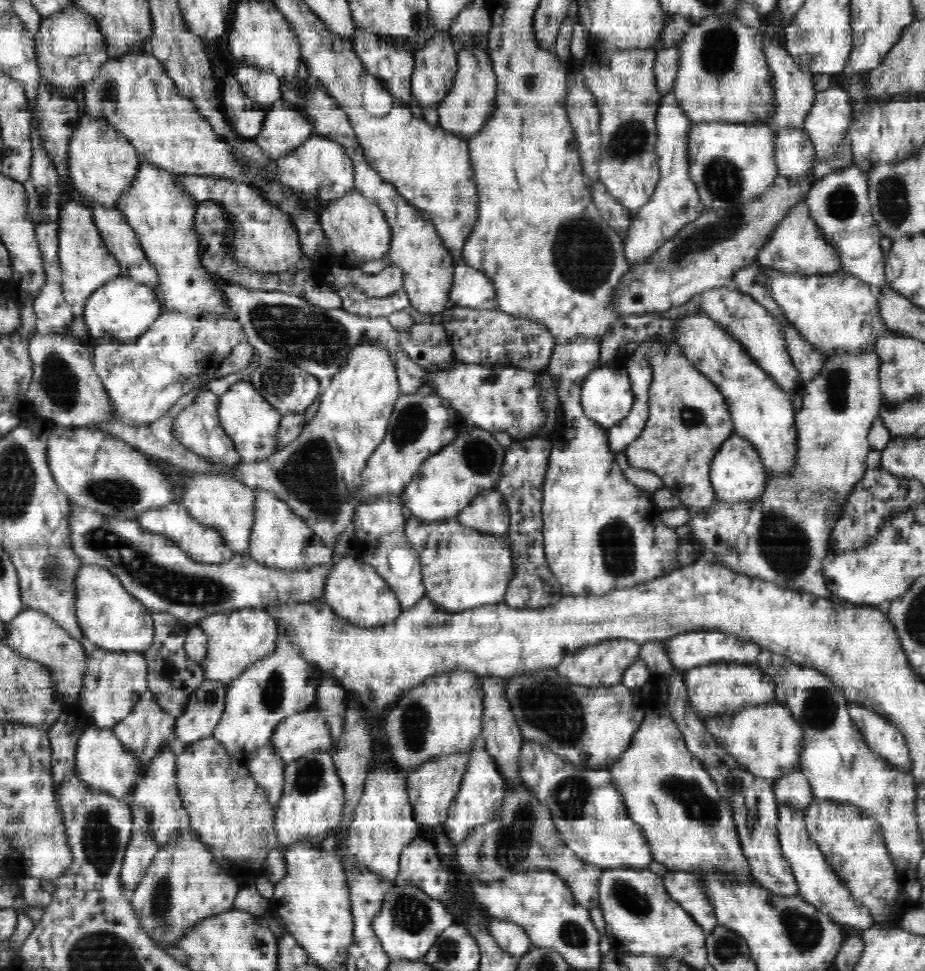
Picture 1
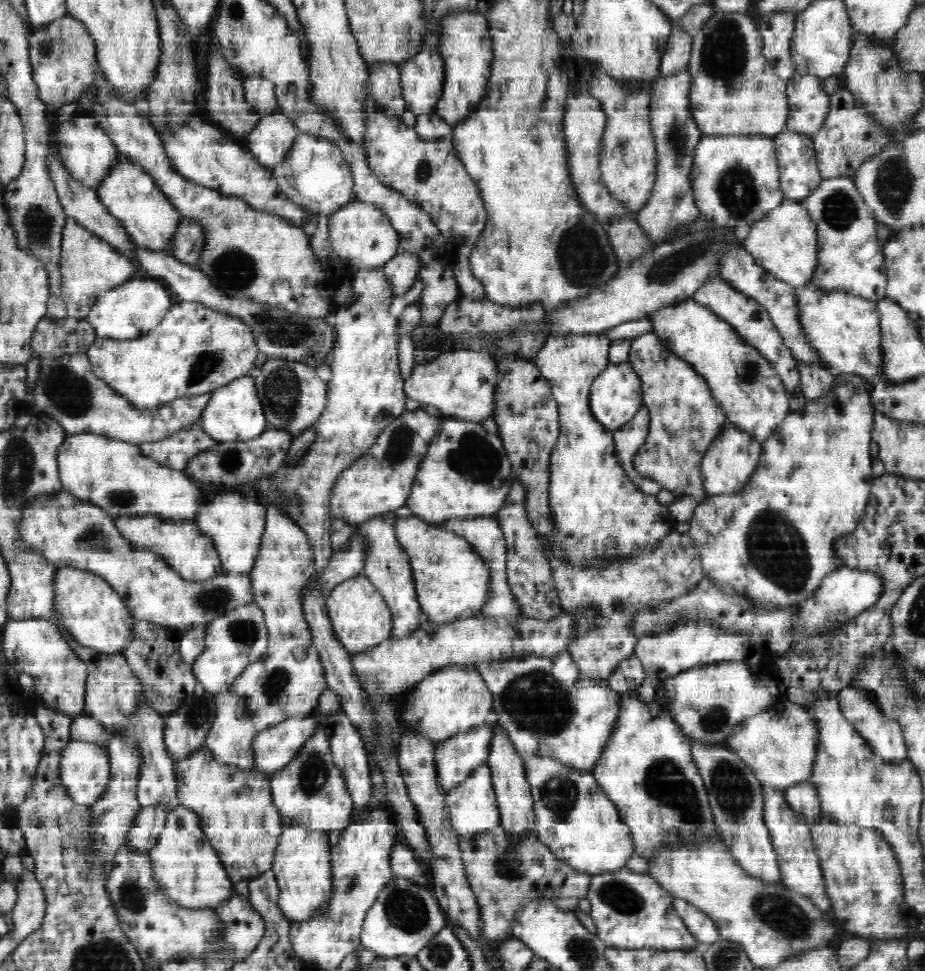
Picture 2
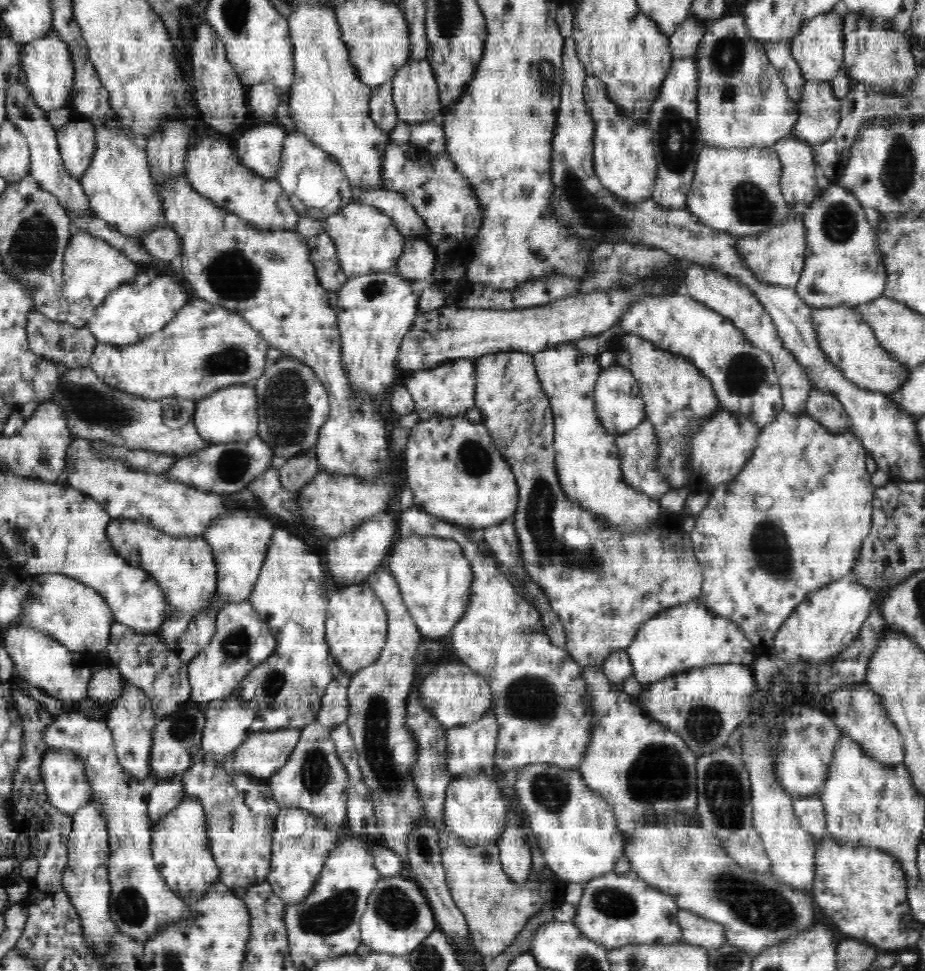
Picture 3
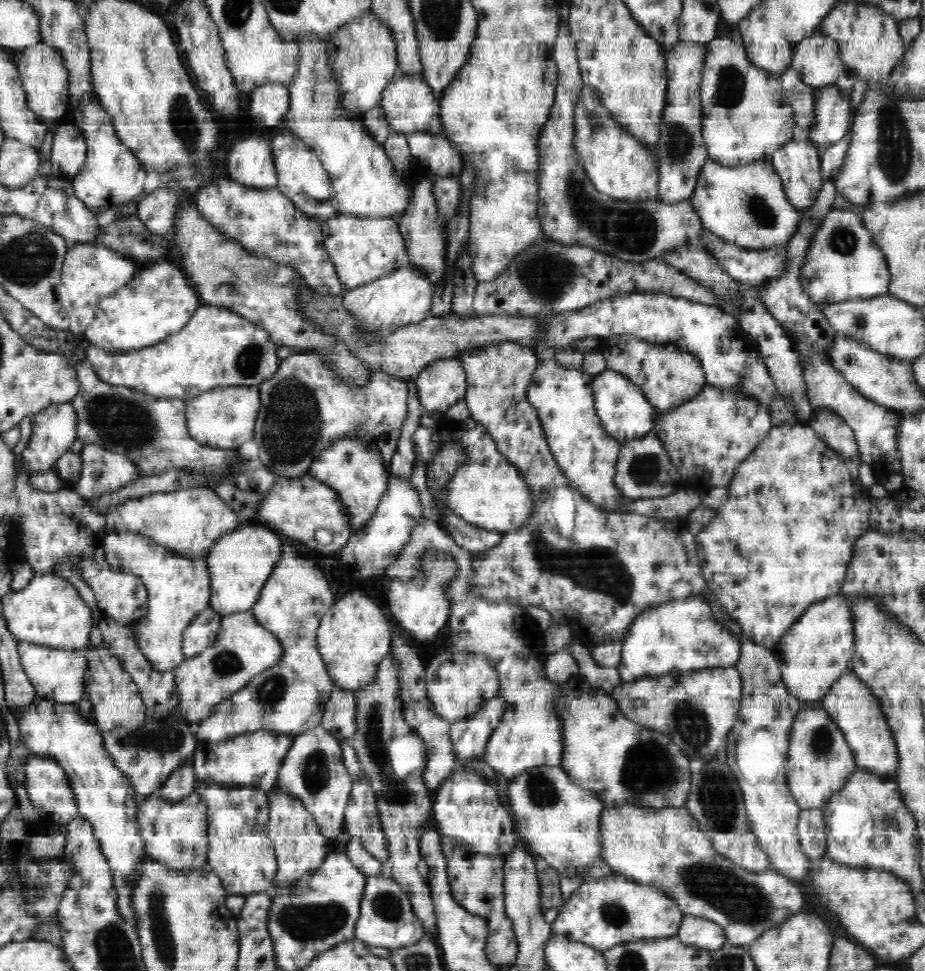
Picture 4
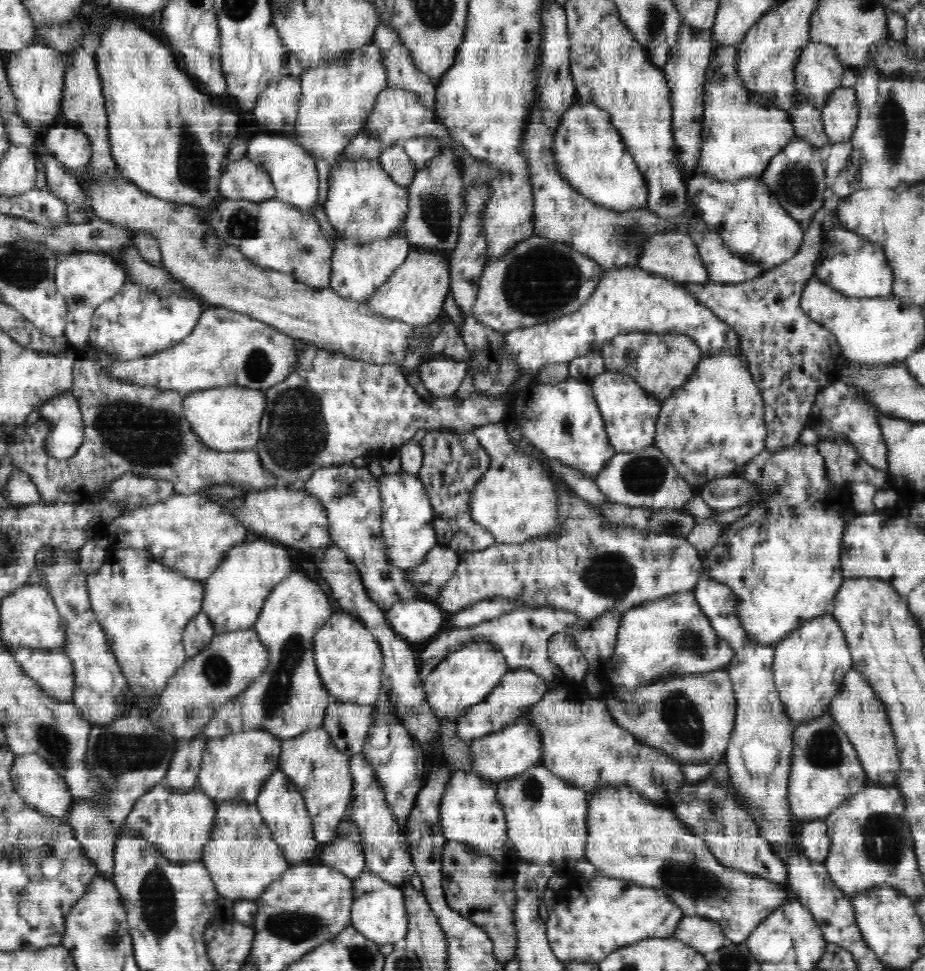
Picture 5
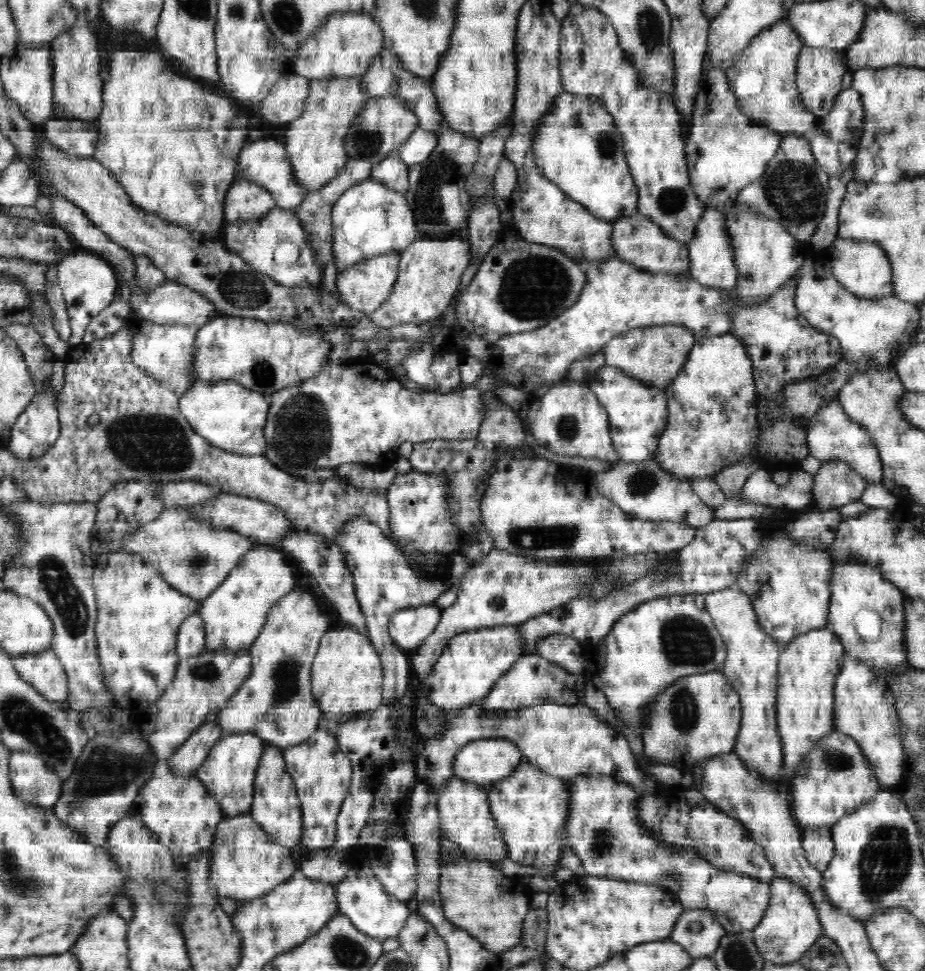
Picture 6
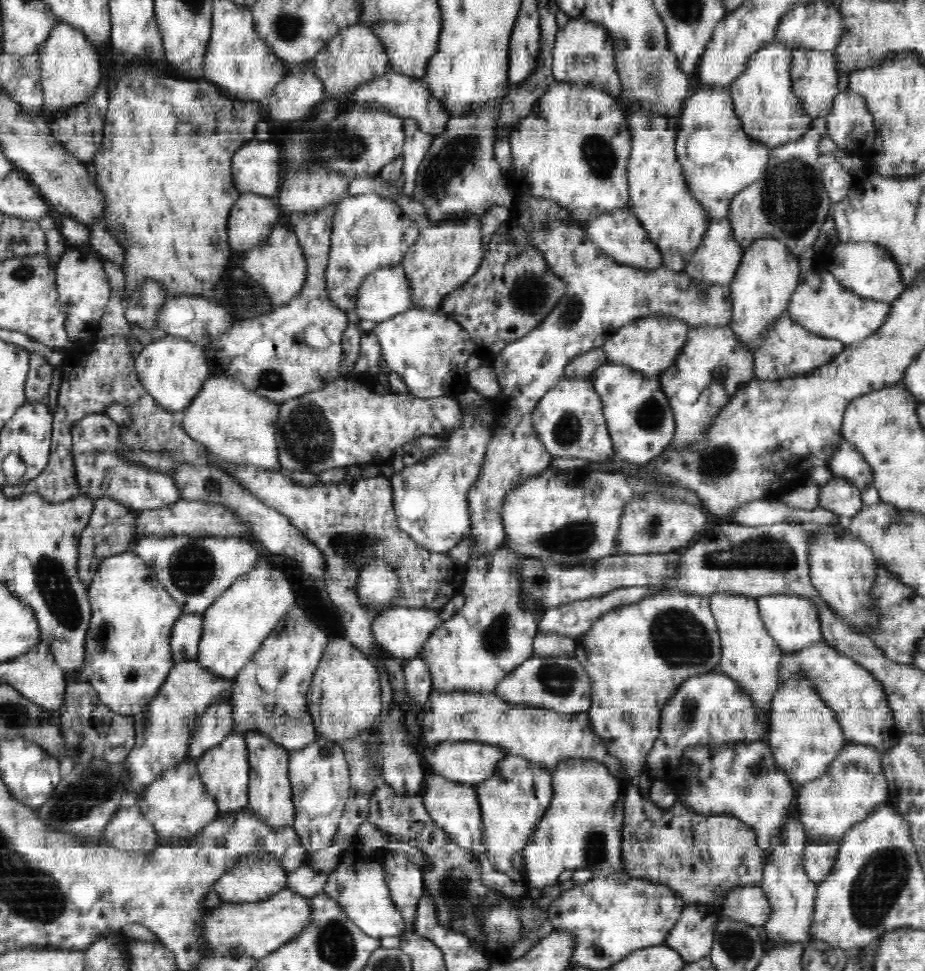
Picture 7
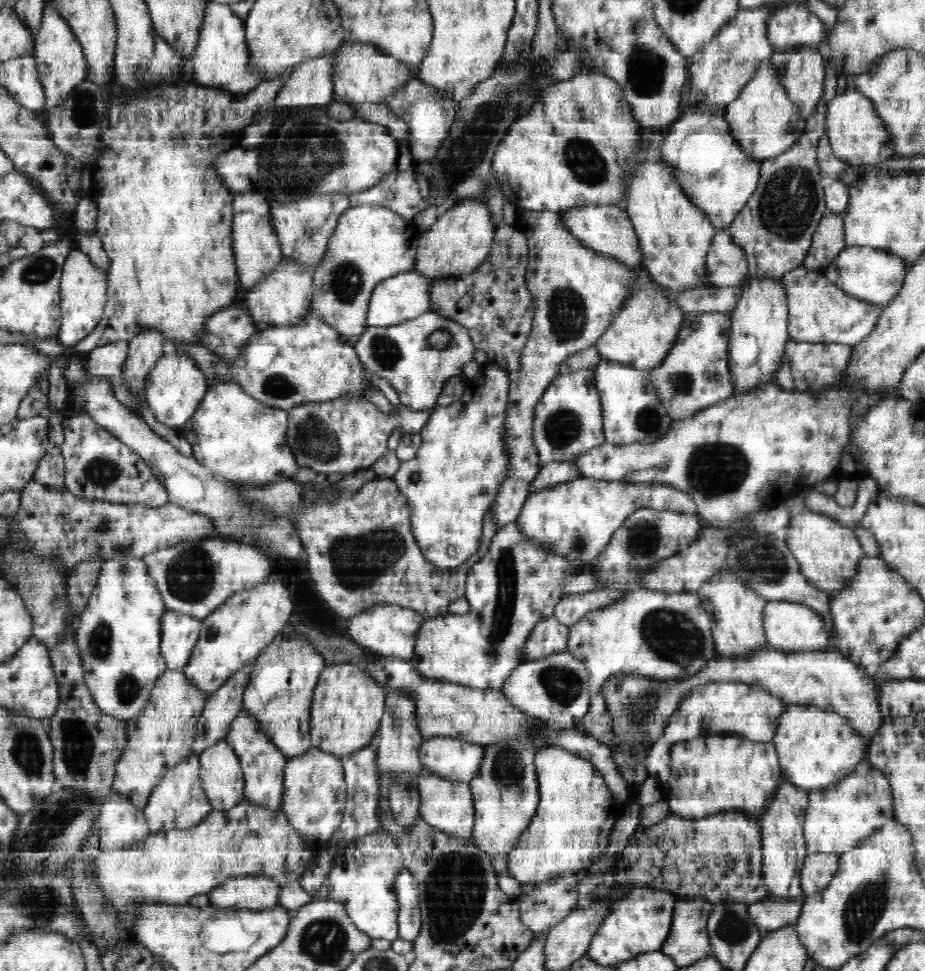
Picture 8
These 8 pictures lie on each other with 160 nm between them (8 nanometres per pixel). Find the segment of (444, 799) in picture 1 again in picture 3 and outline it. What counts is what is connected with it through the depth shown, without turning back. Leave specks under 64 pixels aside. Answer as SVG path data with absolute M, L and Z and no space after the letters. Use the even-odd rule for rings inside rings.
M492 710L471 723L449 728L446 733L446 771L453 779L477 772L490 772L495 767L496 748L499 736L499 724Z

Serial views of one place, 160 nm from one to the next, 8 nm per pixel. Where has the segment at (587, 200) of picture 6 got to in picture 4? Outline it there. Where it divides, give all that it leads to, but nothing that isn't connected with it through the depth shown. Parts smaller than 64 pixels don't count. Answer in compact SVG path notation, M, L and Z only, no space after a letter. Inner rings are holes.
M583 86L576 109L576 124L580 124L580 156L584 156L587 177L595 185L598 192L611 198L625 201L658 199L659 172L650 145L640 137L634 137L619 125L611 116L611 112L603 105L599 93L593 86Z

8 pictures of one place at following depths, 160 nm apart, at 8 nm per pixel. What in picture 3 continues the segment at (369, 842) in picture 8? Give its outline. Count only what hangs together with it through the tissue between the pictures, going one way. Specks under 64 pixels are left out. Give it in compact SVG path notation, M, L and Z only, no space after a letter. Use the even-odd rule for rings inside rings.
M400 875L382 877L375 886L367 900L367 907L360 921L361 941L370 946L372 952L385 953L388 955L408 955L424 939L431 935L431 932L438 930L435 921L435 913L432 912L427 903L423 889L415 880L408 880Z

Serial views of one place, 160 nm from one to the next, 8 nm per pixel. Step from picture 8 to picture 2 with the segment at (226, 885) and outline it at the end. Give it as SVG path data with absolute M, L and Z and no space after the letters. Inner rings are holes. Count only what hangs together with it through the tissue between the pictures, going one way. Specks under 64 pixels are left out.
M208 749L198 750L178 764L179 802L200 818L204 836L220 857L232 883L256 879L270 870L284 828L280 812L273 804L269 776L216 761Z

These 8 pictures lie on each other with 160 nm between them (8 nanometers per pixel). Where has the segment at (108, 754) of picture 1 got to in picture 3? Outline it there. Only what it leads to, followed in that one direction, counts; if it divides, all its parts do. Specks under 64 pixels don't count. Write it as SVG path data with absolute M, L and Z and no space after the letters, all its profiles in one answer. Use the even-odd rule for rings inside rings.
M50 750L43 760L41 770L48 792L48 802L56 809L73 815L89 804L93 788L86 779L87 766L83 758L72 750Z

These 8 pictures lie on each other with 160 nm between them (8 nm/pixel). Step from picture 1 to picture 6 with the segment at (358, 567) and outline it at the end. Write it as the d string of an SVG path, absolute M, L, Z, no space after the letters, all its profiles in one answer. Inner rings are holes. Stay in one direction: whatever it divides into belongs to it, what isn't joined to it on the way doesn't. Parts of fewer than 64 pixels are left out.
M331 627L320 639L311 668L311 688L330 720L342 724L358 712L380 706L383 695L383 665L369 637L351 628Z

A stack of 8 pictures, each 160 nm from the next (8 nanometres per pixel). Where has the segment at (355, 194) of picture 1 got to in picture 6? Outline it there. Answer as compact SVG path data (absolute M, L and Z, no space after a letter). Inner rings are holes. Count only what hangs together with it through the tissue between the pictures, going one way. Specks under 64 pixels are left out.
M378 253L378 256L357 262L352 268L341 270L337 276L337 288L343 302L366 314L372 314L380 308L380 304L396 285L399 272L400 253Z

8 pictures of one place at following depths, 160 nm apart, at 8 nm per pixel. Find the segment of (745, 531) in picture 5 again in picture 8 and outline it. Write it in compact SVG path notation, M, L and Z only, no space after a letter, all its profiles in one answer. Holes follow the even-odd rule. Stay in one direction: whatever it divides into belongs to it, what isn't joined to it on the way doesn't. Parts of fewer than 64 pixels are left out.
M768 601L764 608L763 627L767 644L772 649L782 652L804 652L813 649L829 649L829 634L824 619L810 607L795 601Z

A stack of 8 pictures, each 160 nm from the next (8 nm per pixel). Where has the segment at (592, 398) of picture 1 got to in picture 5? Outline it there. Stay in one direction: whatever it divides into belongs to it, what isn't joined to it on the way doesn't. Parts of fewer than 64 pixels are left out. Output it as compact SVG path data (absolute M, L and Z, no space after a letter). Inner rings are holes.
M606 370L591 380L592 393L604 419L609 443L617 453L636 452L637 449L654 445L656 422L659 418L661 403L644 391L632 377L618 371Z

